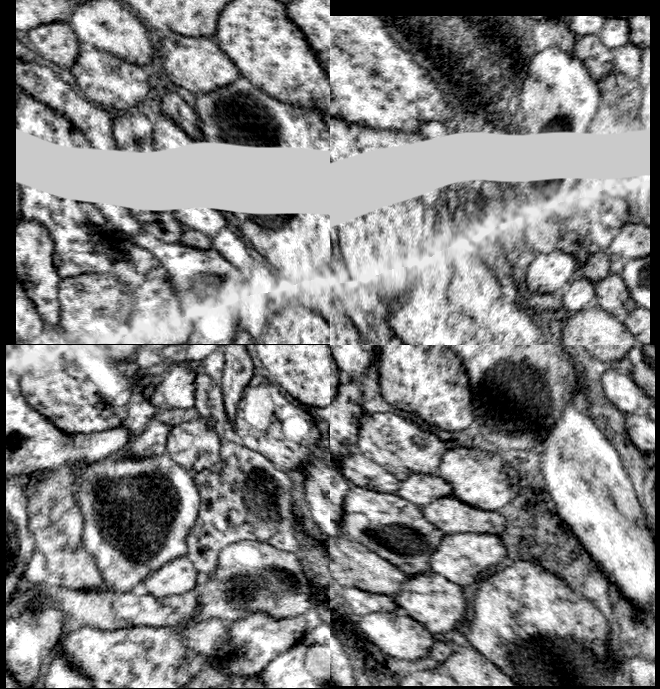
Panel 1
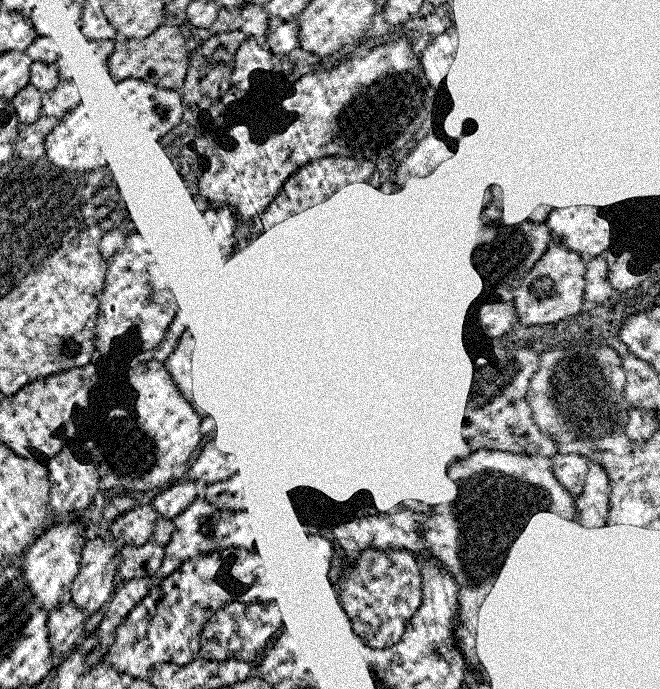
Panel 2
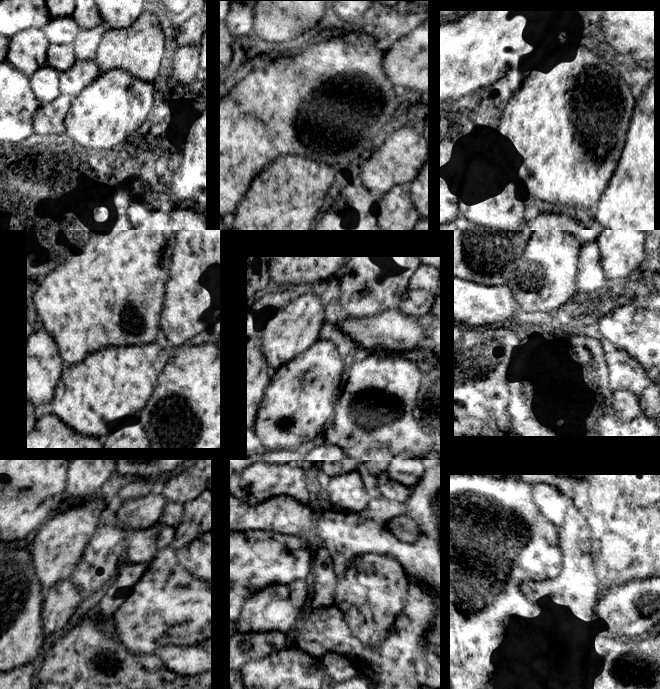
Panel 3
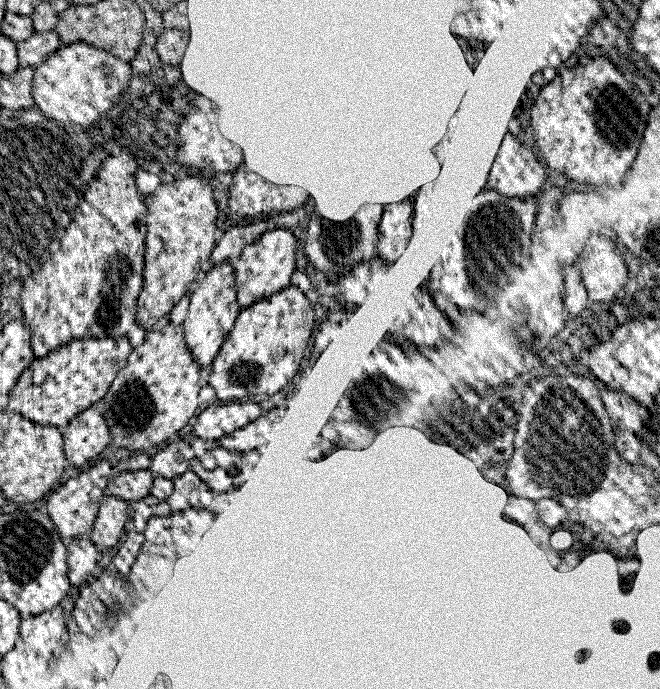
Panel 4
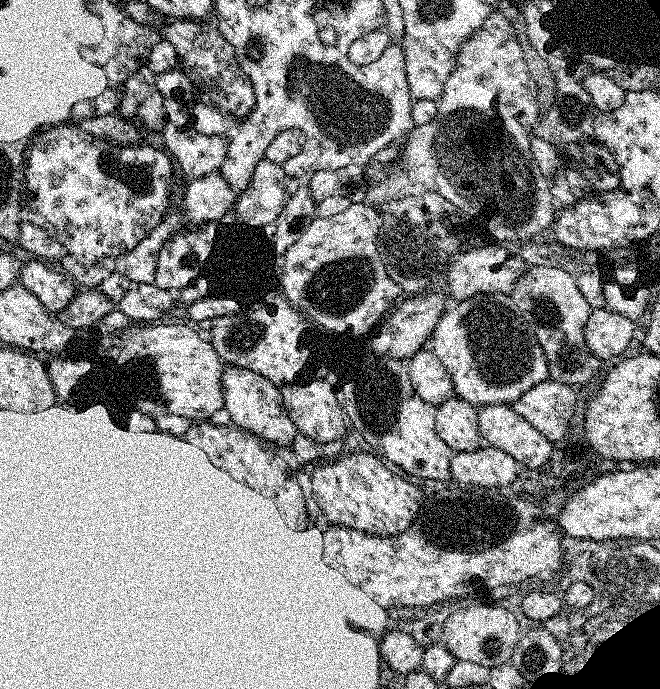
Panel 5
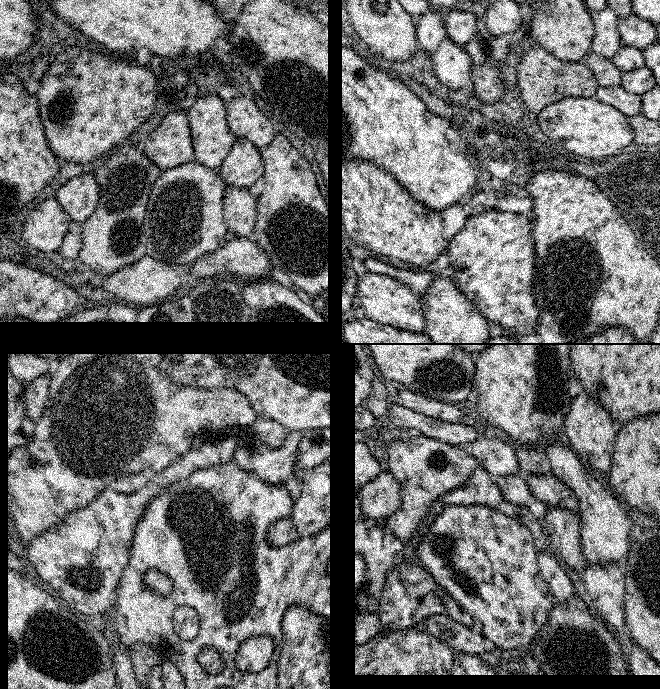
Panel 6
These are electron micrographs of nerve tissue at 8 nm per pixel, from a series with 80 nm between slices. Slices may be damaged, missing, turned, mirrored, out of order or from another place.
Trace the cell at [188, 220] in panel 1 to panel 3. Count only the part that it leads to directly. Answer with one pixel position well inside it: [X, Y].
[141, 513]

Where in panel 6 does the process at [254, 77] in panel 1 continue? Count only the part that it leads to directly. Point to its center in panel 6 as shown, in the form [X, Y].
[623, 361]

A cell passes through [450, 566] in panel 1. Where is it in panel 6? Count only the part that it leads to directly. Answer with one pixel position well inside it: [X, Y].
[169, 144]

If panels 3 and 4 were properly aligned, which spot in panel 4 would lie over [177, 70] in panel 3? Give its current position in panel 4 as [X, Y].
[165, 54]

